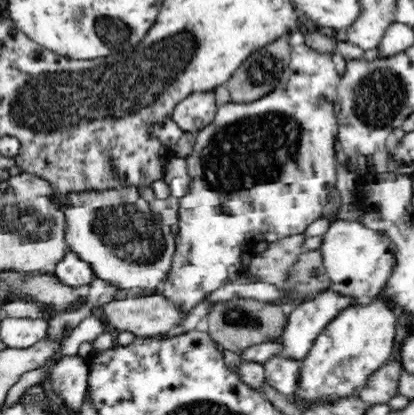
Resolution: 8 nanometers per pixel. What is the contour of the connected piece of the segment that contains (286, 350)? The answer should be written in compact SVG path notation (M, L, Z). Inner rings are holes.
M328 289L294 305L292 308L287 308L285 324L280 337L277 340L263 341L258 345L250 346L249 349L244 349L241 359L263 363L278 356L299 361L306 359L316 337L323 332L323 329L339 314L341 309L350 305L354 300L354 298L342 297Z

